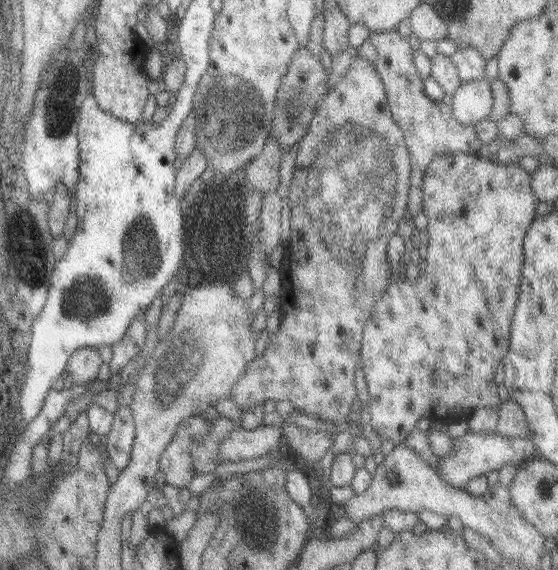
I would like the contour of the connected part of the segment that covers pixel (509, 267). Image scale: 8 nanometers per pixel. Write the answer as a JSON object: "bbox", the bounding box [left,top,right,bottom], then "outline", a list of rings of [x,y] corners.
{"bbox":[358,153,536,445],"outline":[[[445,153],[433,156],[425,174],[423,174],[423,183],[421,190],[421,203],[423,203],[422,213],[427,218],[426,242],[427,251],[425,257],[425,267],[423,267],[423,275],[419,275],[417,283],[417,291],[421,289],[421,297],[417,299],[417,305],[421,305],[421,313],[417,311],[421,325],[413,323],[413,319],[409,323],[403,323],[401,317],[391,317],[393,311],[389,311],[387,317],[387,309],[383,313],[383,299],[379,298],[377,303],[373,304],[373,313],[362,328],[361,345],[358,353],[361,357],[361,368],[365,379],[365,387],[367,388],[367,399],[369,400],[369,419],[371,427],[379,438],[387,439],[394,445],[402,444],[405,437],[415,428],[415,423],[419,418],[428,418],[433,414],[438,415],[444,413],[451,415],[451,409],[459,409],[459,413],[455,413],[453,409],[453,422],[457,417],[467,417],[467,413],[473,410],[487,407],[495,411],[498,410],[500,401],[496,393],[496,384],[493,381],[493,374],[497,364],[501,362],[504,354],[509,346],[509,326],[511,325],[511,316],[515,311],[515,302],[517,302],[517,294],[519,294],[519,276],[521,276],[521,262],[523,262],[522,243],[523,236],[536,216],[535,207],[536,199],[533,197],[530,186],[530,174],[522,171],[517,164],[493,164],[488,159],[480,160],[477,154],[467,153]]]}

